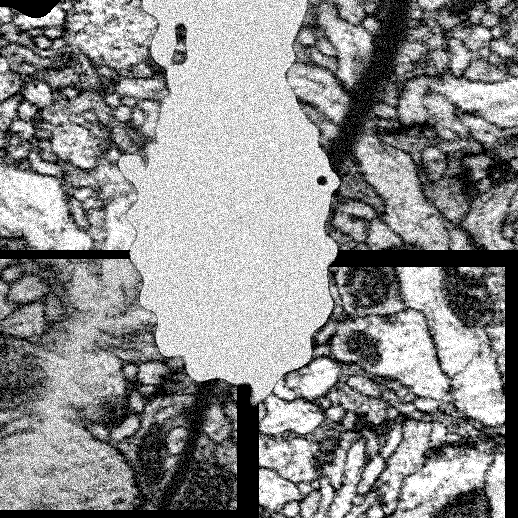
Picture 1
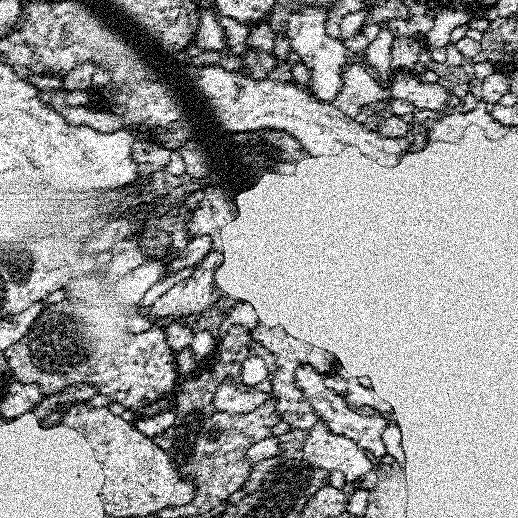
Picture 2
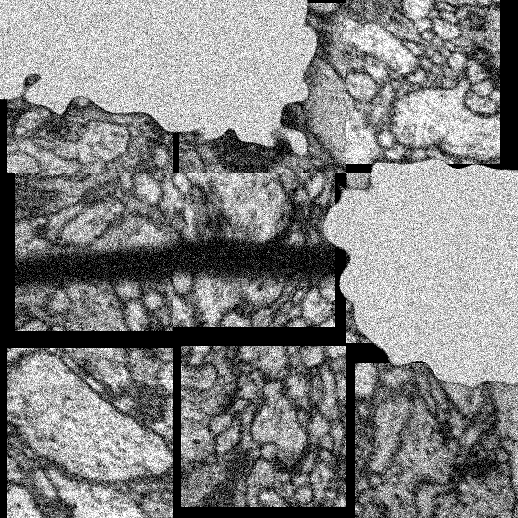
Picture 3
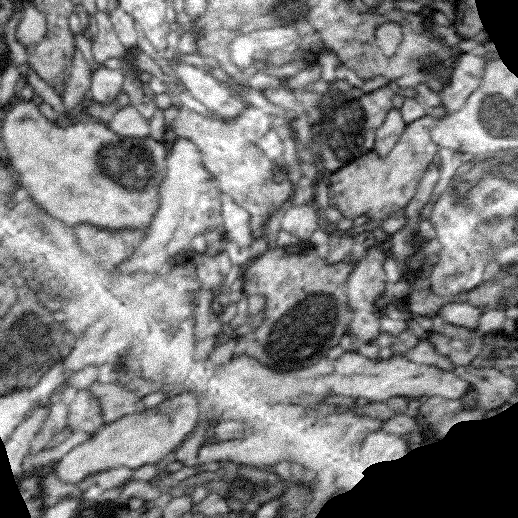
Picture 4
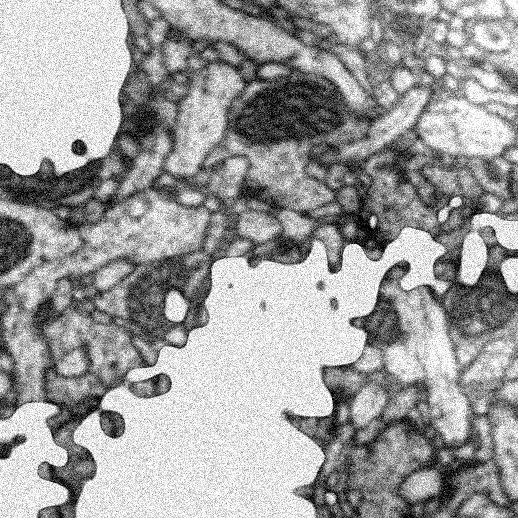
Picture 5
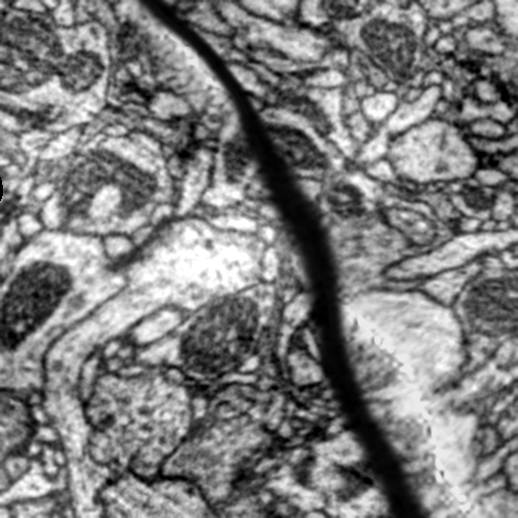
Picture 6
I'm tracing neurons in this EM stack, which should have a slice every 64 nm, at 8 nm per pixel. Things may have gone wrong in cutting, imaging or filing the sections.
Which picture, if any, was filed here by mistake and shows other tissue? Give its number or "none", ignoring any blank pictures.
none

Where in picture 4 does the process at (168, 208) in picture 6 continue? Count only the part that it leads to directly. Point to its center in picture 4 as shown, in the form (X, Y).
(450, 158)

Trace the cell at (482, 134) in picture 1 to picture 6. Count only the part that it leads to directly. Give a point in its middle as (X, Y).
(504, 206)

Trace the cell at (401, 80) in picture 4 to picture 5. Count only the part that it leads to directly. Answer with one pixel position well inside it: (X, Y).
(116, 371)

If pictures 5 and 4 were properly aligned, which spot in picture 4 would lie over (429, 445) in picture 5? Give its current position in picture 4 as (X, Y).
(34, 74)

